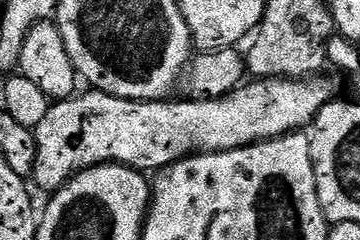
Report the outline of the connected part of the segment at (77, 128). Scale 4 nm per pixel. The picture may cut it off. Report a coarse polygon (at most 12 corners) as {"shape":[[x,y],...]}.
{"shape":[[258,79],[217,99],[92,89],[35,128],[32,181],[296,132],[337,87]]}

